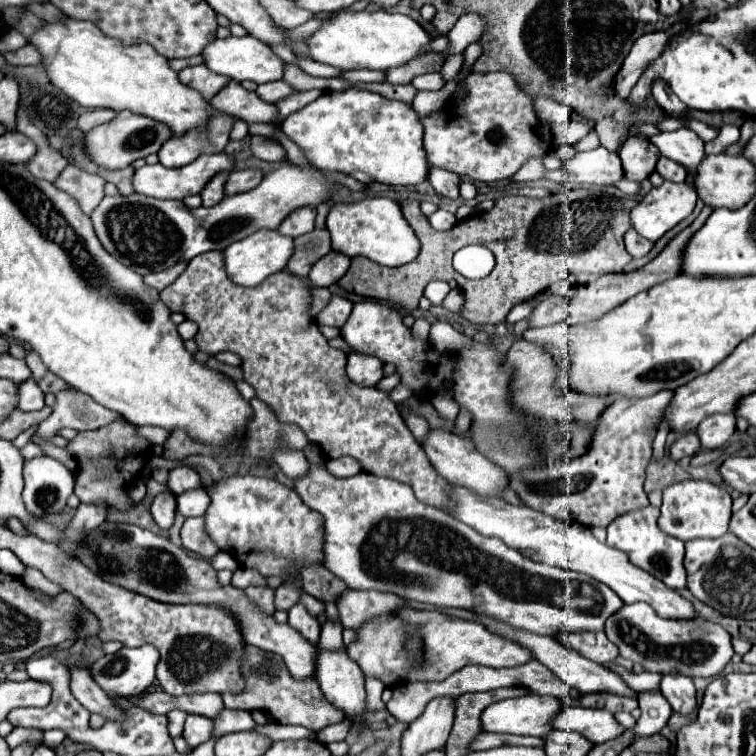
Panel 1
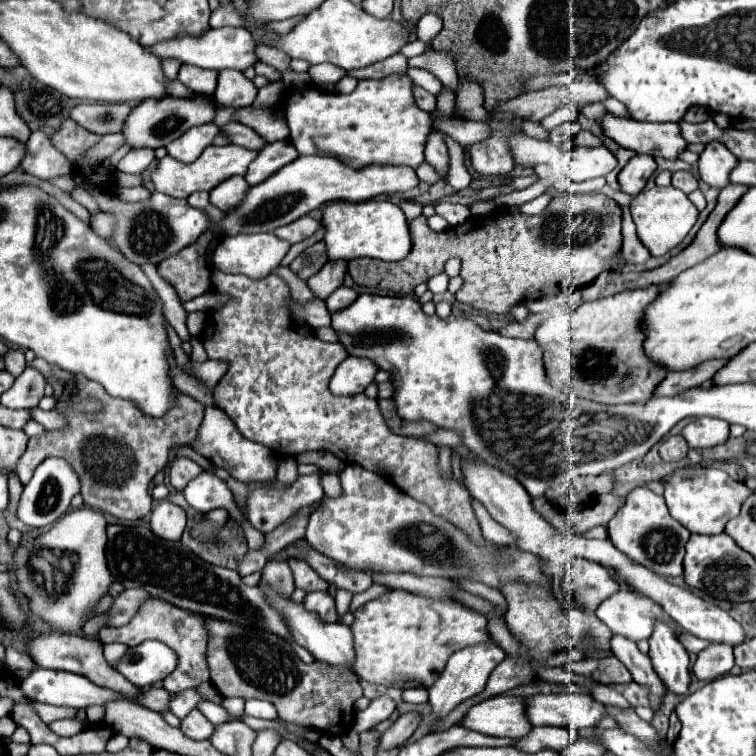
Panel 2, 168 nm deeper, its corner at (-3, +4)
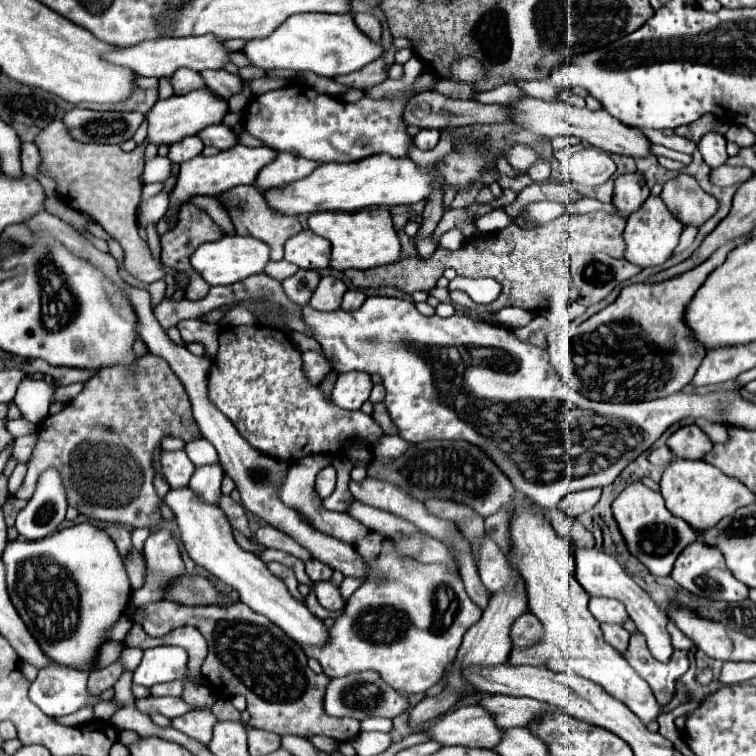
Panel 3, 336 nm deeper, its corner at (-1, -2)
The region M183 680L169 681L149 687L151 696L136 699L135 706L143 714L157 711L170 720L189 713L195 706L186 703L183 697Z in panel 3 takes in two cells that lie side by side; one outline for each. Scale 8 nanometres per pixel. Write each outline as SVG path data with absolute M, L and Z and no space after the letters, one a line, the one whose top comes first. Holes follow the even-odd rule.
M183 680L169 681L149 687L152 697L183 696Z
M167 696L167 697L146 697L146 699L136 699L135 706L143 714L149 714L150 712L157 711L161 715L165 715L170 720L174 717L181 717L184 714L189 713L195 706L186 703L183 696Z

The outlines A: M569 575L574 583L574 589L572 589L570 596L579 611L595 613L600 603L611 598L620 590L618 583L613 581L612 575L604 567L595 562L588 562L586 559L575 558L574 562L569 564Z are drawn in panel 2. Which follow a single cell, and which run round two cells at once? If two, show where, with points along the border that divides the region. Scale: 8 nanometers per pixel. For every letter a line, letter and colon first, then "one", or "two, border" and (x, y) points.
A: one

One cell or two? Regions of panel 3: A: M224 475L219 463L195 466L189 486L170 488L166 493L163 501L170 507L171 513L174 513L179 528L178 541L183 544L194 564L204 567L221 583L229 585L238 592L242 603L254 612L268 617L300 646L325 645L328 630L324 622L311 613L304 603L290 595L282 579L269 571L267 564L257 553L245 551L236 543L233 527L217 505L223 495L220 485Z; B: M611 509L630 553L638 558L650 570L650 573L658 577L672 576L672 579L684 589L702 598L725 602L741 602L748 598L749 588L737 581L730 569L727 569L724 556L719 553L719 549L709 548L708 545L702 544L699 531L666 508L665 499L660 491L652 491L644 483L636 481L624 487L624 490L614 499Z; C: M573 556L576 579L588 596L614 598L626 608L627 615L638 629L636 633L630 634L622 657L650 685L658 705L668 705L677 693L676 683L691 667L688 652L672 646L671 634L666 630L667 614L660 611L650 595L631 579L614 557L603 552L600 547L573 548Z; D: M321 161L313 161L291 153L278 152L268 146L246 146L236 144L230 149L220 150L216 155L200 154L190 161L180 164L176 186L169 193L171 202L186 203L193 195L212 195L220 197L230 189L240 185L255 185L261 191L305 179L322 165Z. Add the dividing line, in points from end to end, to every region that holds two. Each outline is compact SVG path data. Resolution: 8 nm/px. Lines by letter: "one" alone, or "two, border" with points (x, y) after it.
A: two, border (188, 487), (203, 500), (216, 504)
B: two, border (699, 540), (688, 544), (677, 555), (669, 572), (670, 575)
C: two, border (637, 631), (645, 638), (647, 649), (661, 661), (666, 661), (674, 648)
D: two, border (279, 152), (271, 162), (266, 164), (257, 173), (255, 184)

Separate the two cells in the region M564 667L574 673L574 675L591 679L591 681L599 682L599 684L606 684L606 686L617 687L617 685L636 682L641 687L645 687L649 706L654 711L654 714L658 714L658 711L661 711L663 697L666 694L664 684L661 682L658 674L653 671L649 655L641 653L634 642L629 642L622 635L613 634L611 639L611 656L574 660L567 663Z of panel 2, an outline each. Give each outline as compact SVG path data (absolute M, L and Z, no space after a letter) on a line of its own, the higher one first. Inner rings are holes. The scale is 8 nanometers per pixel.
M615 635L611 639L611 654L620 659L631 673L633 682L645 687L649 700L649 706L658 714L663 706L663 697L666 694L664 684L660 677L653 671L649 655L641 653L634 642L629 642L622 635Z
M613 654L601 658L574 660L564 667L574 675L591 679L599 684L606 684L606 686L617 687L617 685L633 682L633 677L627 671L627 667Z

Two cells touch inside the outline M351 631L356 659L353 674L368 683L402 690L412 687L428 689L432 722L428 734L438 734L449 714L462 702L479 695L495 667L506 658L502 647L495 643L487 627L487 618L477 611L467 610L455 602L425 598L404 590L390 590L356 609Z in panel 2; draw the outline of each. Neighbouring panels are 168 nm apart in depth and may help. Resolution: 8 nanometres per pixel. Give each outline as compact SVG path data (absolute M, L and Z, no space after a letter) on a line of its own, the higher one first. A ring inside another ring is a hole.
M390 590L356 609L351 631L356 659L353 674L368 683L402 690L418 687L430 688L444 672L448 659L456 651L479 644L495 643L487 627L487 618L477 611L467 610L455 602L425 598L404 590Z
M496 643L464 647L464 649L453 653L448 659L444 672L440 674L436 683L428 688L427 705L430 707L430 717L432 717L428 734L438 734L443 728L443 722L447 720L452 710L459 707L466 699L479 695L484 689L485 683L488 682L489 675L504 658L506 658L506 653Z

